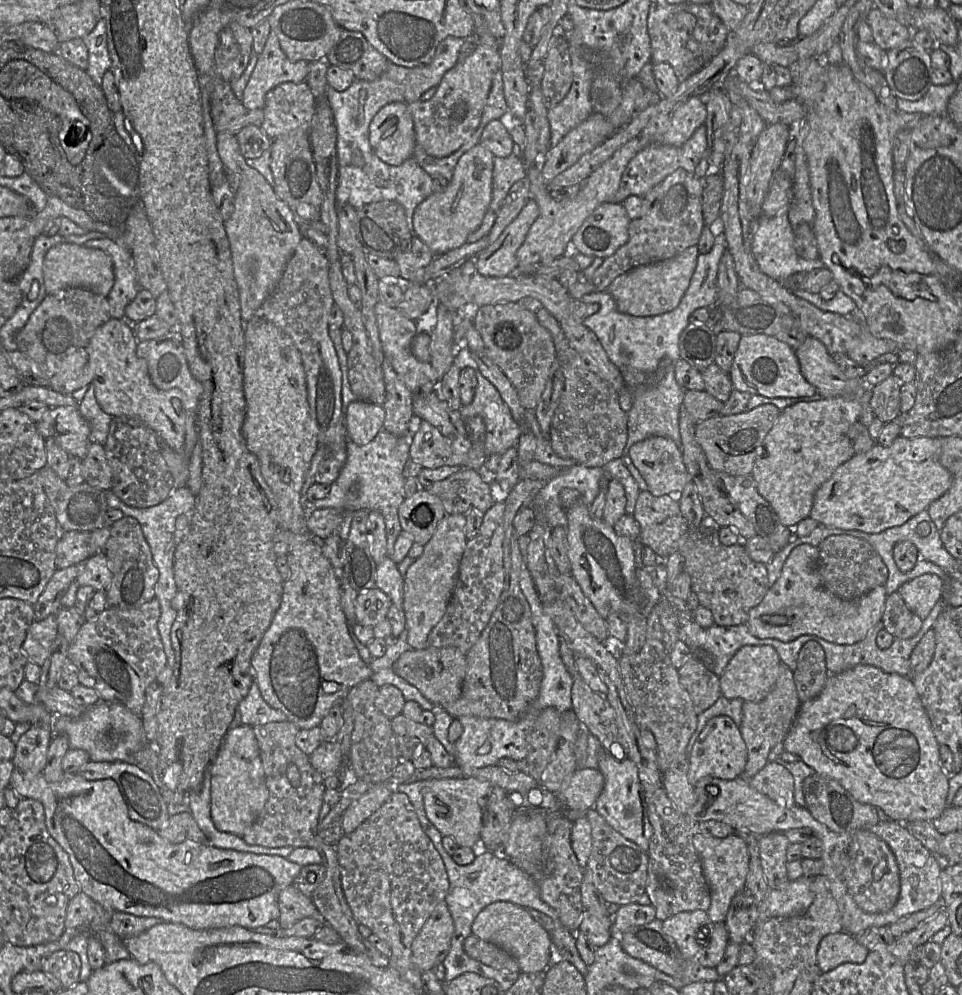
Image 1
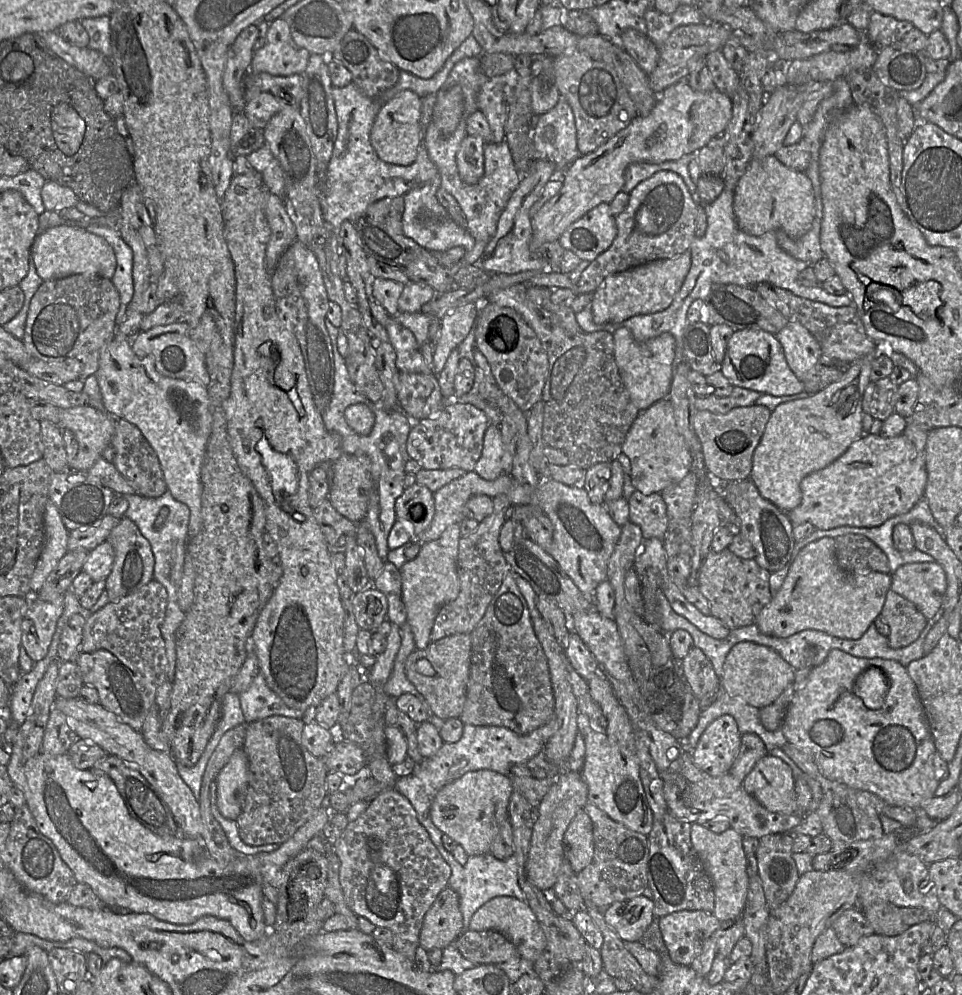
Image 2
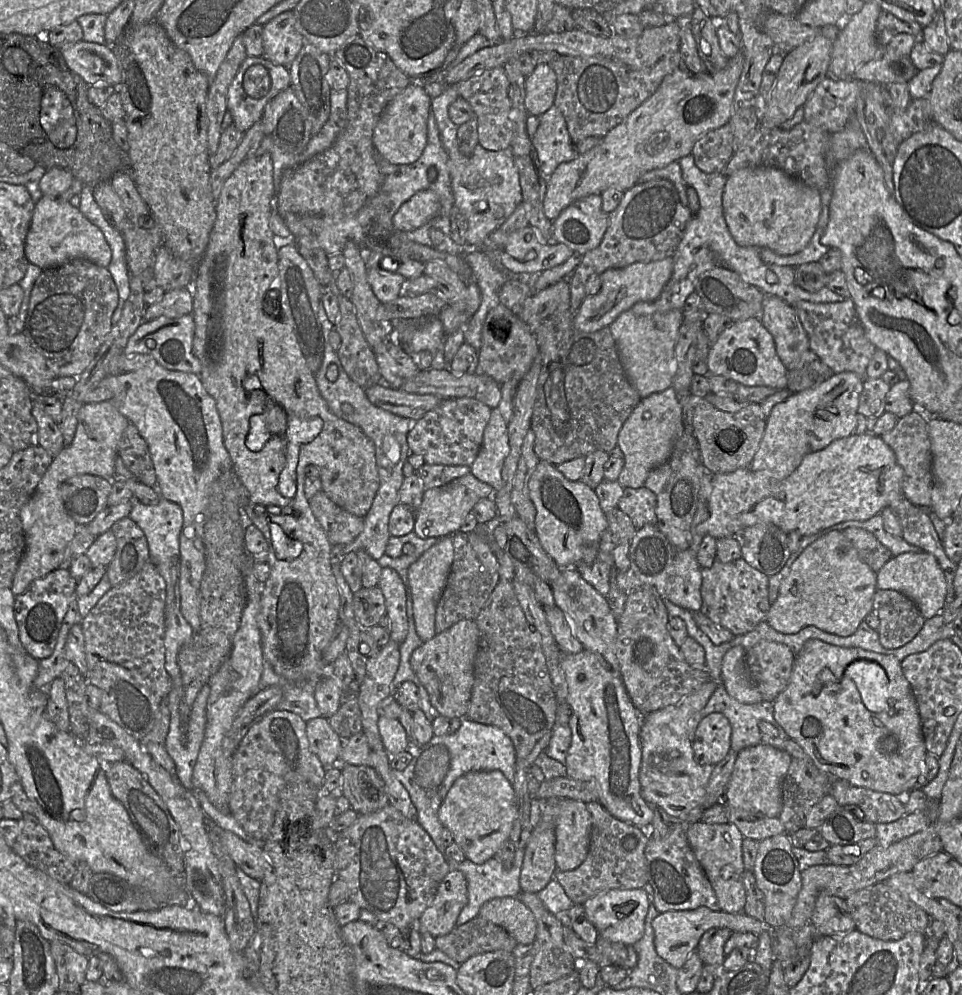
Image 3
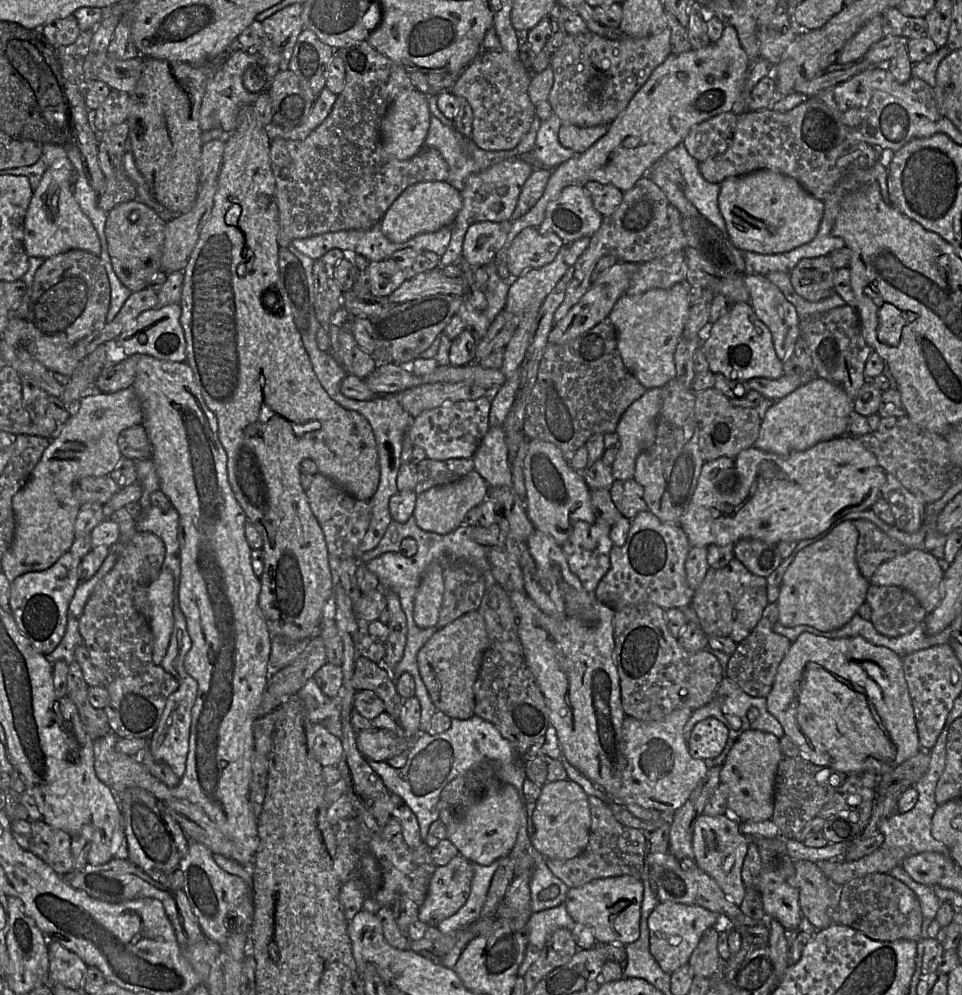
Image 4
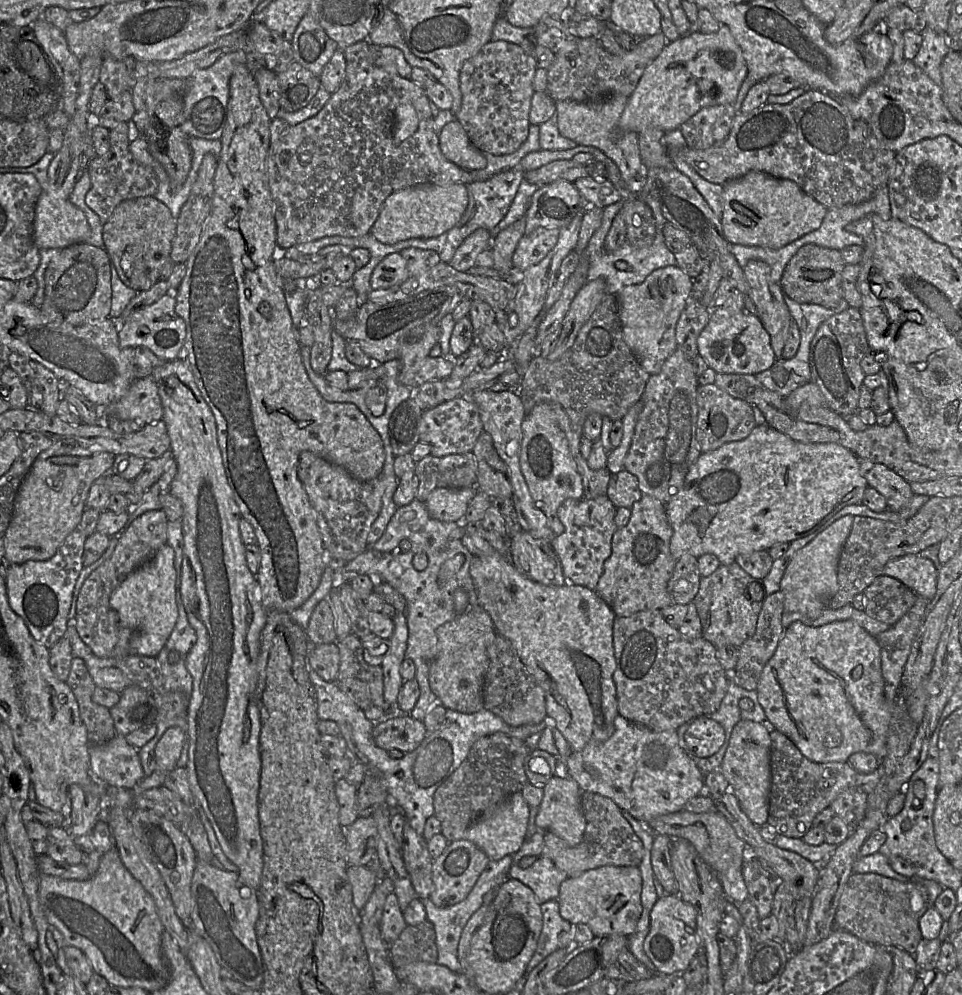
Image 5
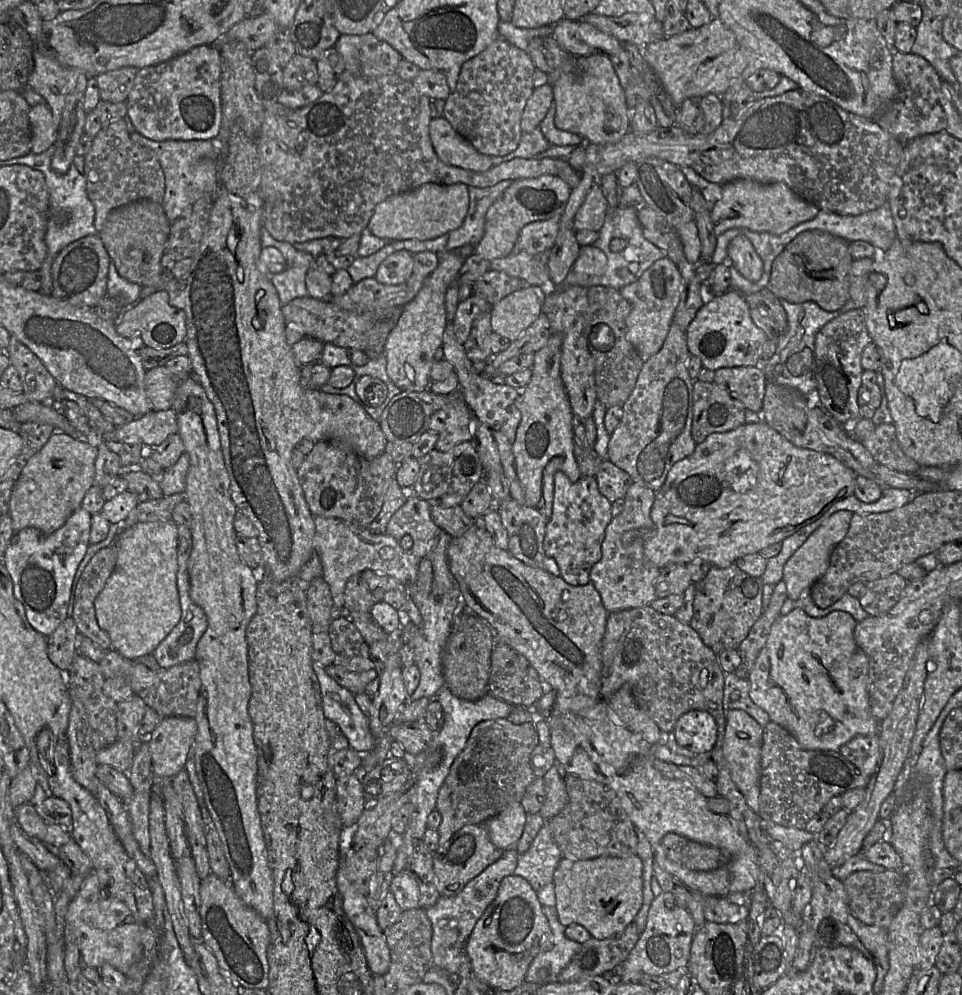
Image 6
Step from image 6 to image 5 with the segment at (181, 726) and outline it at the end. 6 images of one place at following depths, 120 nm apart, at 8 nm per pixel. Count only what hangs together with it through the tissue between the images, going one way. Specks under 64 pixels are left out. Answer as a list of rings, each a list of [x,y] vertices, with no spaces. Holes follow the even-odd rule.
[[[188,723],[187,732],[180,727],[170,727],[165,731],[155,747],[155,769],[151,775],[132,788],[135,794],[163,786],[168,773],[176,768],[187,738]]]

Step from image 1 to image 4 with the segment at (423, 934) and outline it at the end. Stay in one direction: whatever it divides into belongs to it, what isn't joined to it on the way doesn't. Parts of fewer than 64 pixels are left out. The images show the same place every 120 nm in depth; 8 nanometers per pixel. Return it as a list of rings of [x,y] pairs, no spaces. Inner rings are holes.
[[[461,854],[448,864],[438,866],[419,908],[418,919],[429,926],[436,926],[454,915],[470,895],[473,876],[472,862]]]

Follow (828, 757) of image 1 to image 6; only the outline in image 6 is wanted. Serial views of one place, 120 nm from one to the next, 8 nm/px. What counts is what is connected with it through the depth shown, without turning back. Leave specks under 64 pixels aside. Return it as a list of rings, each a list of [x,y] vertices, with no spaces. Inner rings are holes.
[[[795,608],[786,615],[780,615],[771,627],[767,642],[760,651],[754,668],[750,673],[750,697],[753,702],[768,713],[771,721],[779,724],[788,730],[807,750],[836,750],[859,735],[879,735],[880,721],[878,721],[870,710],[869,694],[868,694],[868,672],[869,659],[868,656],[858,647],[854,639],[854,630],[857,621],[848,612],[835,610],[821,618],[814,618],[806,614],[800,608]]]

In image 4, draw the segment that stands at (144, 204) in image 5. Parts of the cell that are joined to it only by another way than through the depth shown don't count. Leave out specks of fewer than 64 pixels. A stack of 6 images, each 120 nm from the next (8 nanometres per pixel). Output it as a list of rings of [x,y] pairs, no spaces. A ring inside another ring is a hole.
[[[139,199],[122,202],[107,213],[105,236],[113,269],[132,292],[146,288],[161,270],[166,222]]]

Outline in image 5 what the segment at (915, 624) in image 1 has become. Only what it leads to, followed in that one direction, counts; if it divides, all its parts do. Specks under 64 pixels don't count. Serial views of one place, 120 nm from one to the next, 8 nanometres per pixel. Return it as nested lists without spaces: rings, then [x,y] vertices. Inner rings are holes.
[[[887,575],[876,578],[863,594],[866,597],[866,614],[889,626],[902,618],[918,597],[902,582]]]

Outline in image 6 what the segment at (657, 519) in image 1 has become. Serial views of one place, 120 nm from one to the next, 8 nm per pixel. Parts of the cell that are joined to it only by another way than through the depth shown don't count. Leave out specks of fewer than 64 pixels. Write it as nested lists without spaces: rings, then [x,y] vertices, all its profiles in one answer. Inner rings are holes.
[[[608,458],[603,459],[596,475],[599,492],[610,502],[624,500],[633,480]],[[736,563],[728,568],[711,567],[706,578],[695,583],[693,617],[689,625],[698,633],[704,644],[717,655],[728,649],[738,649],[763,613],[763,585],[761,577],[751,577],[742,571]]]

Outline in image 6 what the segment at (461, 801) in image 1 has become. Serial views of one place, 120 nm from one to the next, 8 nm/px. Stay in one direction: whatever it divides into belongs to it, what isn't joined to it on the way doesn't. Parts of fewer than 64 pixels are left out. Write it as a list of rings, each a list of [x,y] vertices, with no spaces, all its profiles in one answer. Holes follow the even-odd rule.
[[[520,802],[512,803],[485,823],[491,842],[500,850],[513,848],[522,836],[527,813]]]

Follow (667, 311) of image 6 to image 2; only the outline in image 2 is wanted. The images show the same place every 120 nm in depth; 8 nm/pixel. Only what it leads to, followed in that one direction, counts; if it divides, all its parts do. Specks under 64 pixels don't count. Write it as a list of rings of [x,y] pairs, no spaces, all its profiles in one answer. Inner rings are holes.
[[[620,327],[613,333],[613,339],[615,360],[632,403],[641,411],[668,397],[676,348],[674,336],[665,332],[647,341],[637,341],[628,328]]]

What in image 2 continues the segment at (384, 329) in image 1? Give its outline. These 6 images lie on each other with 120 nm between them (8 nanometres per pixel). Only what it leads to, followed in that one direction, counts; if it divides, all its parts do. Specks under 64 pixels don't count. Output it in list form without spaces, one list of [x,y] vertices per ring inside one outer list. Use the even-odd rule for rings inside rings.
[[[389,315],[386,329],[396,353],[396,367],[400,372],[433,374],[432,366],[426,364],[419,351],[419,344],[408,328]]]

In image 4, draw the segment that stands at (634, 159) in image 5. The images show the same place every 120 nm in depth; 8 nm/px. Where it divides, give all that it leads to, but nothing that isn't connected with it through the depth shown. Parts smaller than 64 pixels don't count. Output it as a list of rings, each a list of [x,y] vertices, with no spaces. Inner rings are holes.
[[[562,124],[559,129],[559,142],[562,146],[577,153],[584,153],[608,131],[609,124],[600,124],[591,127],[580,127],[571,124]]]

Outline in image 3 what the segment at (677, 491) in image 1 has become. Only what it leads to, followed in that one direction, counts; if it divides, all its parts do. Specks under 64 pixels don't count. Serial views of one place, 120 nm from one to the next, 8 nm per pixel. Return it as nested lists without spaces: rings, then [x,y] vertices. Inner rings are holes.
[[[672,386],[641,399],[624,422],[617,438],[617,446],[624,455],[624,466],[617,480],[621,487],[645,487],[649,472],[670,458],[675,442],[683,432],[682,408]]]

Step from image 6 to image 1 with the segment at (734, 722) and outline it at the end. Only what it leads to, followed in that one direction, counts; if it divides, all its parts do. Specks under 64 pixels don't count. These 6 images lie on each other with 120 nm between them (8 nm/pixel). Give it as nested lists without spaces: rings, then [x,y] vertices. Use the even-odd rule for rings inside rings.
[[[769,761],[751,779],[748,779],[752,787],[766,795],[778,805],[785,808],[793,808],[794,777],[791,772],[776,761]]]

